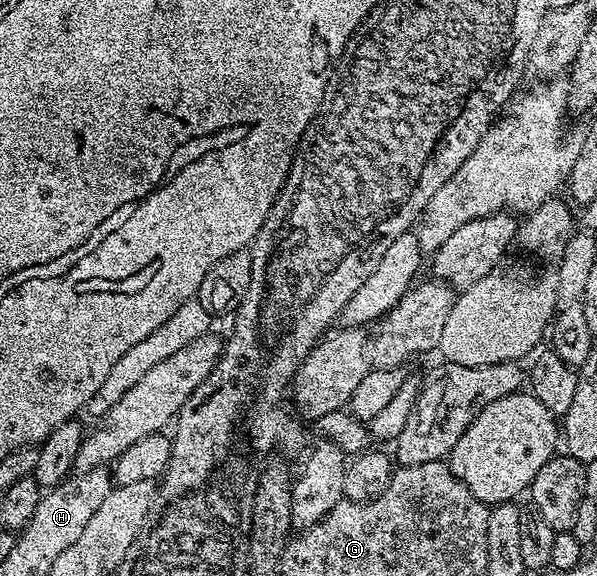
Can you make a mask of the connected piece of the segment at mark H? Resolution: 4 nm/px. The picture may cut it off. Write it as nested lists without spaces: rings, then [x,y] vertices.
[[[107,466],[73,472],[43,496],[29,525],[19,532],[16,540],[22,547],[54,547],[54,551],[62,553],[83,535],[92,513],[111,490],[112,475]]]

